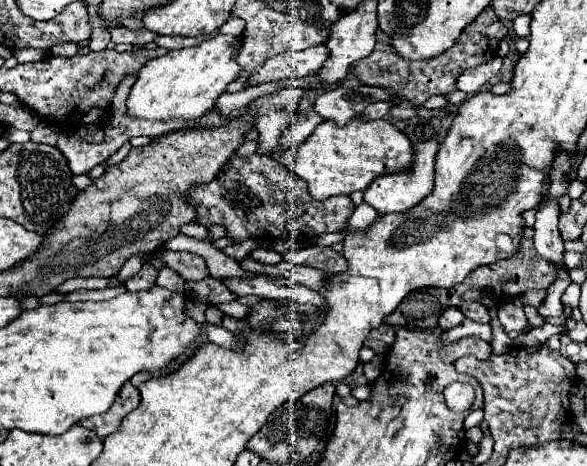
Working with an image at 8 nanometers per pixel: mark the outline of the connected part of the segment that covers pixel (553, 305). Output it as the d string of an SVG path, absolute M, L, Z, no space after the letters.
M565 265L557 267L557 281L547 289L547 299L543 301L543 305L537 309L543 317L563 317L563 305L561 305L561 295L565 293L565 289L571 285L571 277L569 277L569 269Z

